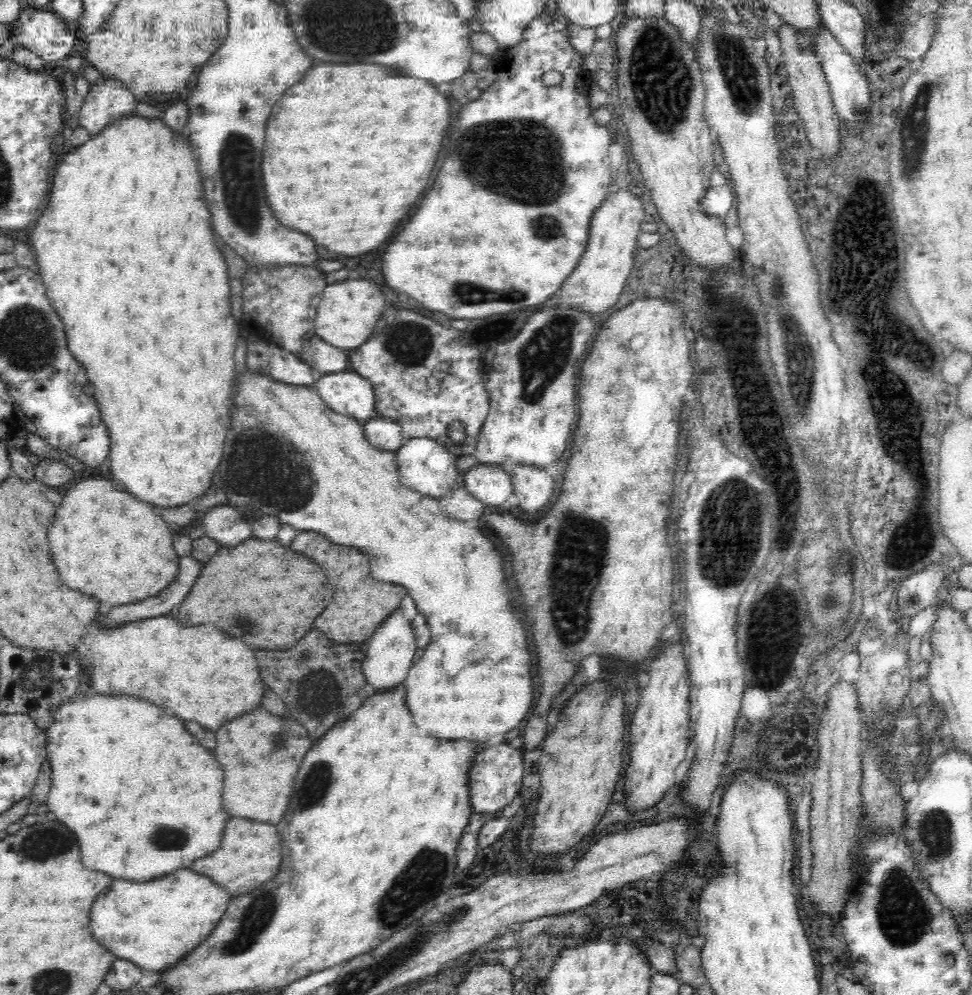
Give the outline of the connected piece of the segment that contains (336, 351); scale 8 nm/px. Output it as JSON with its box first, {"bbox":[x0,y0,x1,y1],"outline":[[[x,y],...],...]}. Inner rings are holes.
{"bbox":[302,335,348,375],"outline":[[[314,335],[306,342],[302,355],[313,360],[312,364],[315,365],[316,372],[328,375],[332,372],[344,372],[348,368],[347,353]]]}

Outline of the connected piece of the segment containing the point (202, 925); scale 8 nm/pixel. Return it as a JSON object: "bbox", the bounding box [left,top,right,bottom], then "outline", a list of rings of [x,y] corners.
{"bbox":[90,868,226,970],"outline":[[[178,868],[162,878],[154,878],[148,882],[134,882],[134,880],[120,880],[114,878],[108,888],[94,900],[90,908],[90,928],[100,944],[104,944],[112,954],[124,960],[136,962],[140,968],[160,970],[166,964],[184,956],[184,952],[192,950],[220,920],[226,910],[226,890],[212,882],[208,876],[200,876],[190,872],[190,868]]]}

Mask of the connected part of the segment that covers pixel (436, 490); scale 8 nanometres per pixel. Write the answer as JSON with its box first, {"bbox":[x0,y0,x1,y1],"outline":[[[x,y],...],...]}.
{"bbox":[395,437,457,499],"outline":[[[420,437],[405,441],[395,452],[399,481],[406,488],[419,492],[421,495],[439,499],[445,492],[456,488],[457,458],[446,448],[446,445],[432,438]]]}

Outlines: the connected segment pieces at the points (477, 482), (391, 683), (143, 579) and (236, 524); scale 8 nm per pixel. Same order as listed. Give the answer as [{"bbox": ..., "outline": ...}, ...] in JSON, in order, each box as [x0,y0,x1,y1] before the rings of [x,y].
[{"bbox":[463,464,513,506],"outline":[[[477,464],[463,476],[468,494],[483,506],[503,506],[513,494],[511,478],[500,466]]]},{"bbox":[361,609,419,695],"outline":[[[402,609],[396,610],[386,622],[376,629],[374,636],[363,647],[365,657],[361,666],[364,682],[375,692],[376,695],[388,694],[403,686],[410,666],[414,664],[414,656],[419,646],[415,641],[411,629],[411,623],[402,615]]]},{"bbox":[46,476,178,607],"outline":[[[89,476],[62,488],[64,496],[61,496],[60,508],[56,508],[46,534],[50,550],[54,550],[52,560],[60,570],[62,580],[76,590],[98,596],[100,602],[108,602],[108,607],[119,607],[158,594],[176,576],[178,558],[172,548],[171,532],[152,505],[142,504],[137,498],[123,490],[118,492],[120,489],[112,486],[110,479]]]},{"bbox":[202,506,252,546],"outline":[[[216,506],[206,509],[202,516],[202,527],[206,535],[226,546],[240,544],[242,540],[252,536],[252,528],[246,522],[248,518],[240,514],[238,508],[232,506]]]}]

